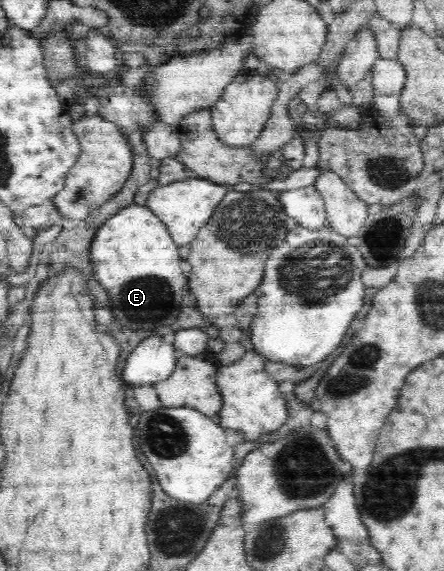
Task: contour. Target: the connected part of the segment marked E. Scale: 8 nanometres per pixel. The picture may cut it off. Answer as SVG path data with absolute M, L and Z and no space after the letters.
M134 202L111 216L95 234L89 257L93 265L91 271L96 270L96 284L108 292L114 325L130 330L157 332L174 324L185 309L182 306L182 288L186 286L186 276L180 268L182 260L178 254L178 245L172 240L166 223L154 211L148 210L148 207Z

